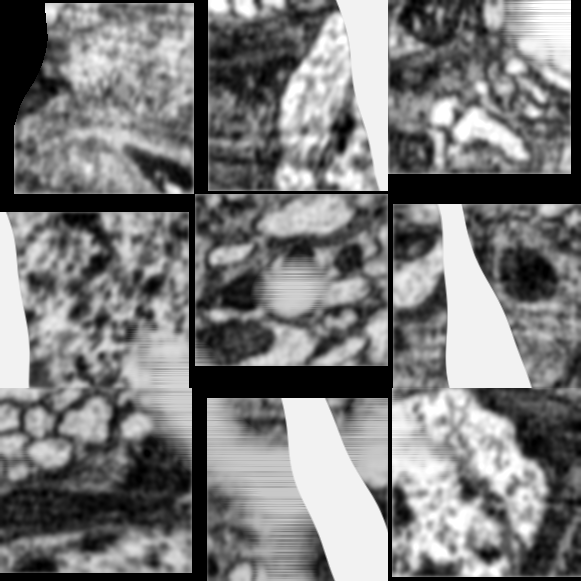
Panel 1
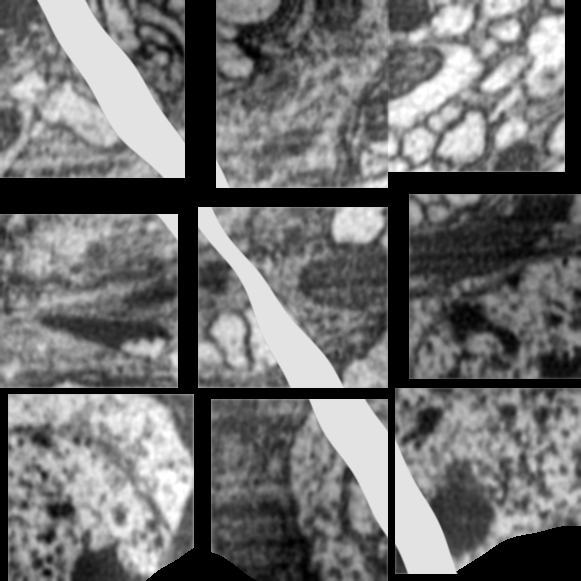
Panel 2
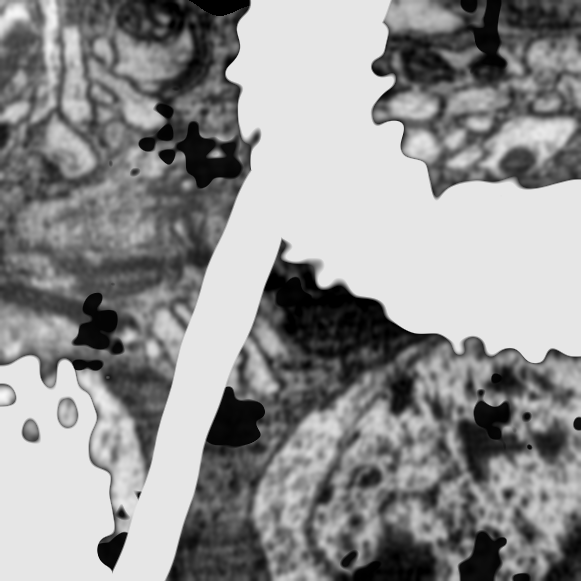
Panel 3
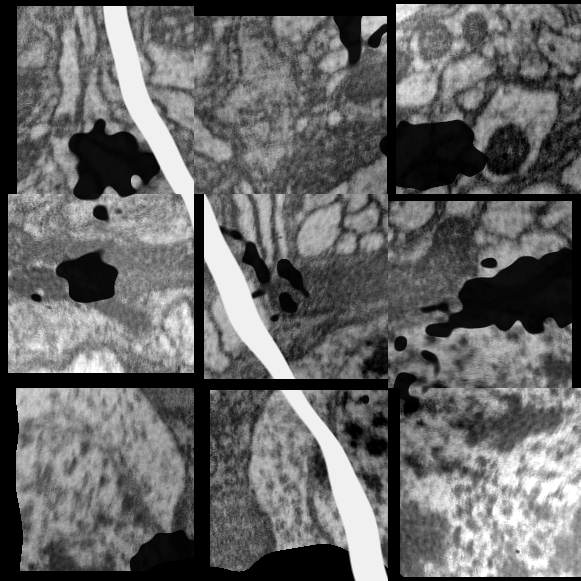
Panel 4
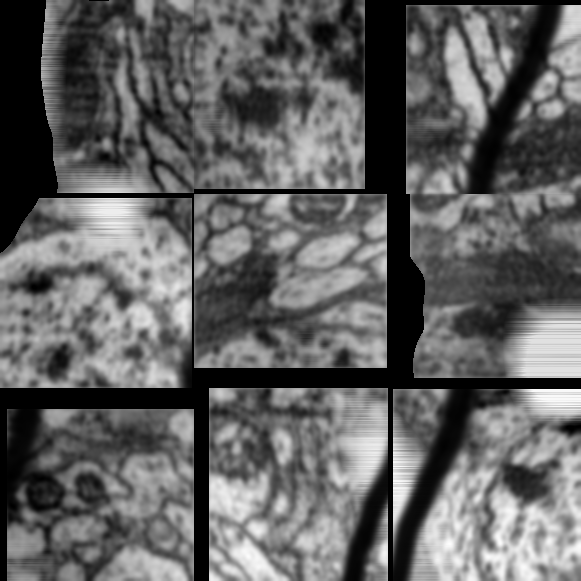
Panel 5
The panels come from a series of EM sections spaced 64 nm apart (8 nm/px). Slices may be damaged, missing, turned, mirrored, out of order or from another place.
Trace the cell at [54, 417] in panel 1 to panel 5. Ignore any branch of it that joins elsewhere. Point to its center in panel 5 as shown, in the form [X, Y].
[572, 61]

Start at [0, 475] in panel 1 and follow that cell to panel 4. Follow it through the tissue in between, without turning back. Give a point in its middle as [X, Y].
[346, 245]

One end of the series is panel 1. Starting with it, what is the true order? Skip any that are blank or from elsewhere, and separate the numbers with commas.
1, 2, 3, 4, 5

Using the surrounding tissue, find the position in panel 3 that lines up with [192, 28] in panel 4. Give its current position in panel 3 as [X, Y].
[155, 25]

